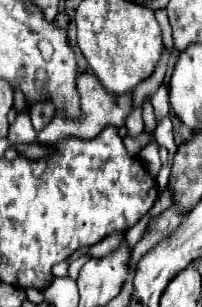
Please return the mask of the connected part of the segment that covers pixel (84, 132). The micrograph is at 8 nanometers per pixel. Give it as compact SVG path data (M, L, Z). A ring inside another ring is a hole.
M82 72L78 74L78 90L82 94L82 114L80 118L72 120L66 118L62 112L56 112L52 122L38 134L38 142L40 144L50 144L50 142L58 142L66 136L78 136L78 138L94 138L104 126L124 126L128 114L134 110L134 100L132 100L132 92L126 94L108 94L106 88L98 82L98 78L90 72Z

